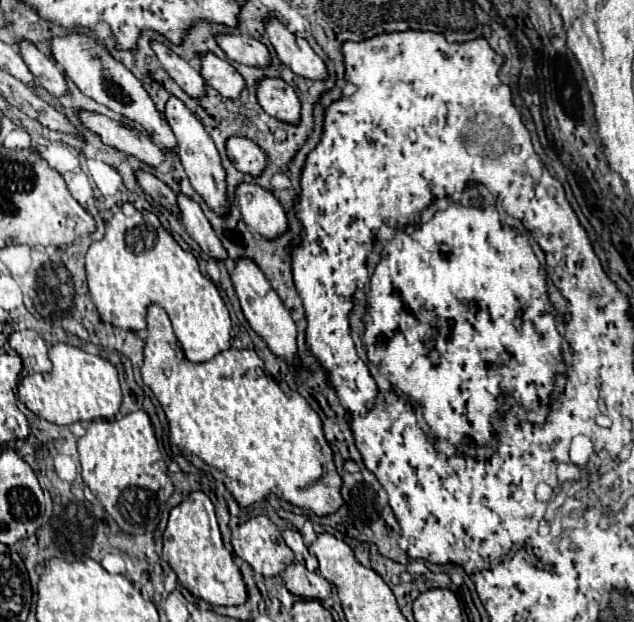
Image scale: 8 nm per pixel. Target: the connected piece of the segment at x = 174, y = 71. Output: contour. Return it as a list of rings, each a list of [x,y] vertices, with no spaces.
[[[154,42],[152,44],[158,60],[162,62],[164,70],[168,72],[168,76],[190,96],[190,98],[202,98],[206,96],[206,80],[200,76],[200,72],[196,72],[192,66],[188,66],[188,62],[184,62],[178,54],[174,54],[168,46]]]

